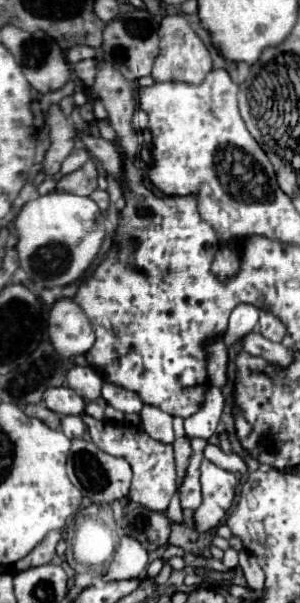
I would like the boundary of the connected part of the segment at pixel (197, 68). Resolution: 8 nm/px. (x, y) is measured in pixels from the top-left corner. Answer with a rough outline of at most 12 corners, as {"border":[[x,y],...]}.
{"border":[[165,16],[155,82],[201,84],[213,70],[183,16]]}

